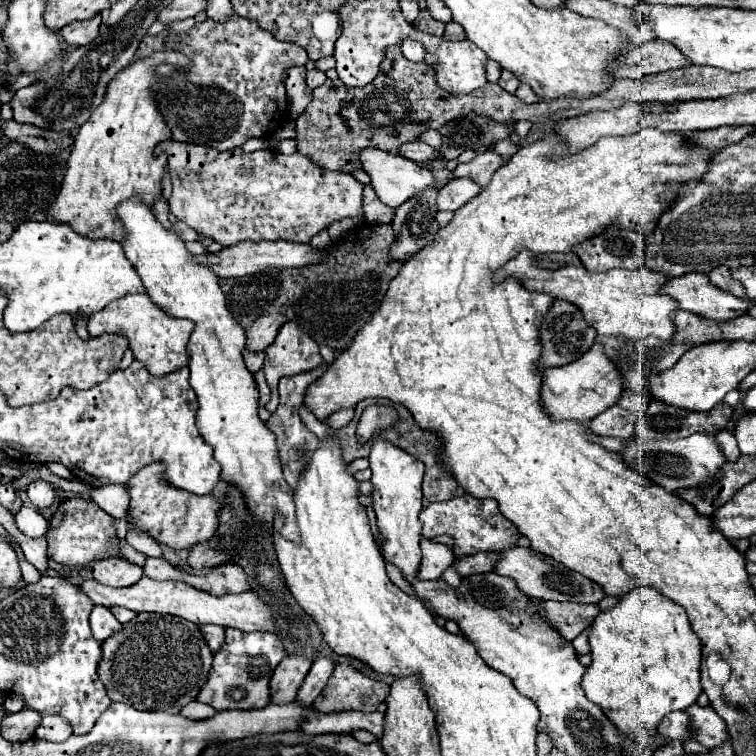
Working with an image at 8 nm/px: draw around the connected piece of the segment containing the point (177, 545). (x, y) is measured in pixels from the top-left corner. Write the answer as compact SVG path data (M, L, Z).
M150 464L140 468L126 484L130 494L130 506L128 516L134 520L134 528L140 532L146 532L150 538L154 538L158 544L164 544L172 550L188 550L200 542L206 542L216 532L218 520L216 514L220 510L218 500L208 496L196 496L190 492L182 492L168 482L162 480L164 464Z

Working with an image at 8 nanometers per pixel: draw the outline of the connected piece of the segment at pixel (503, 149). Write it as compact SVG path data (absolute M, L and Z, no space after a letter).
M510 139L497 142L494 146L495 152L503 157L511 157L518 149L519 147Z

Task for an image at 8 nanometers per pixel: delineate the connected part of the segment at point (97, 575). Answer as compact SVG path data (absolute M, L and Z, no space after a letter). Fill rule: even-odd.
M104 558L92 564L94 580L114 588L126 588L142 578L142 566L132 564L124 558Z

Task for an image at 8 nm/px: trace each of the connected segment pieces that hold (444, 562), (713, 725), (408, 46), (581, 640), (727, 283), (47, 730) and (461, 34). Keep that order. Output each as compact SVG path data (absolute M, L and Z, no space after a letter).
M422 538L420 548L422 548L422 564L420 564L418 578L436 580L454 562L454 552L440 542Z
M690 706L690 710L686 710L686 714L690 714L690 718L694 718L694 738L696 742L700 742L706 750L714 750L718 746L722 746L728 740L728 730L726 730L726 722L712 710L712 706Z
M402 40L402 52L404 52L404 56L408 58L408 60L412 60L412 62L420 62L420 60L424 60L424 48L422 48L422 44L420 42L414 42L414 40Z
M586 628L582 634L578 634L576 638L574 638L574 648L576 648L576 652L578 654L588 654L590 652L590 644L588 644L588 634L590 634L590 630Z
M718 266L718 268L714 268L708 276L710 276L710 280L712 280L718 288L722 288L722 290L734 294L734 296L740 298L740 300L748 300L744 286L742 286L738 280L732 278L732 274L730 274L730 270L726 270L726 266Z
M44 716L36 728L36 738L62 742L72 736L72 724L62 716Z
M451 21L445 24L443 38L450 41L461 41L466 39L466 35L462 26Z

